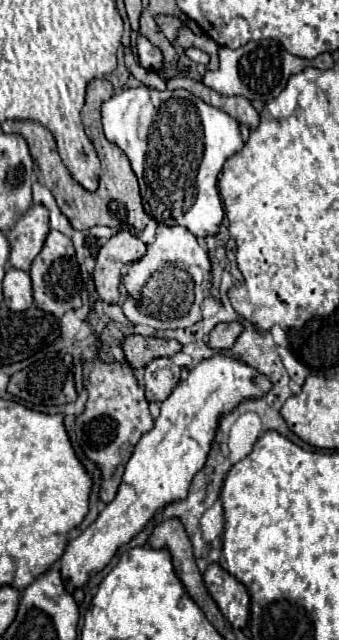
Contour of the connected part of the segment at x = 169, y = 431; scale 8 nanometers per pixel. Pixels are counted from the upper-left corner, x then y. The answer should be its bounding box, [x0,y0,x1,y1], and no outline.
[61,353,273,591]

